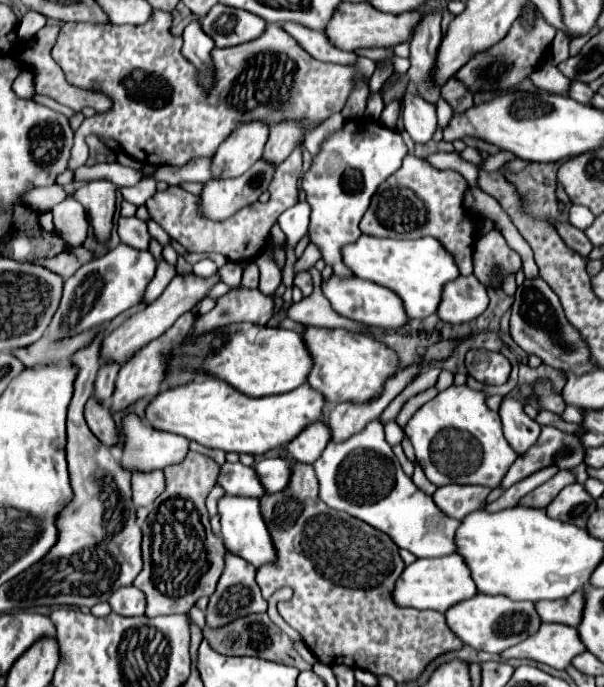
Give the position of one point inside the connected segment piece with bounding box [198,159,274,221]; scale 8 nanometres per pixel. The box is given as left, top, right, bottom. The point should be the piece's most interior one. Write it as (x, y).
(219, 200)

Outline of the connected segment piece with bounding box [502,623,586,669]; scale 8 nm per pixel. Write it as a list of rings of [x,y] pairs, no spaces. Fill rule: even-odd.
[[[544,623],[540,631],[502,653],[504,659],[530,659],[554,669],[568,669],[572,659],[584,653],[586,647],[574,627],[560,623]]]

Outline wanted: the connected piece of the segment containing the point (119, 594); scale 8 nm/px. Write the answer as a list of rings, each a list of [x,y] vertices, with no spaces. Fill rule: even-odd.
[[[128,585],[128,587],[120,587],[120,591],[114,591],[108,599],[110,607],[114,613],[118,615],[126,615],[126,617],[132,617],[132,615],[144,615],[146,611],[146,597],[144,593],[134,587],[134,585]]]

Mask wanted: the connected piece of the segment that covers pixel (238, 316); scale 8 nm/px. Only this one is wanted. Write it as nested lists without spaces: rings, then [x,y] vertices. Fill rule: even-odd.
[[[238,285],[232,287],[226,295],[218,297],[212,311],[196,317],[192,335],[198,337],[202,333],[214,331],[216,327],[226,327],[230,323],[244,323],[244,321],[266,325],[270,317],[272,317],[270,299],[262,295],[258,289]]]

